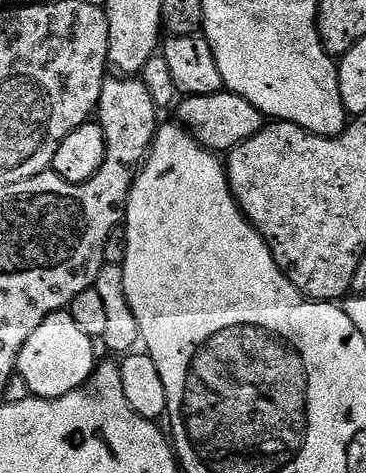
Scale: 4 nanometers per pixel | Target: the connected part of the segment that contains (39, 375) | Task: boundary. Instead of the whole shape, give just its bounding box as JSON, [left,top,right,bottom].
[17,312,95,398]

